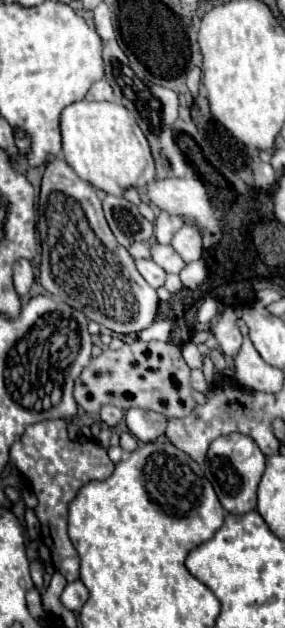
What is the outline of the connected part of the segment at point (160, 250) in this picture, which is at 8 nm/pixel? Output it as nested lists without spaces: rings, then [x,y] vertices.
[[[152,244],[152,246],[150,246],[150,254],[152,254],[152,260],[154,260],[160,268],[164,268],[164,272],[178,274],[178,272],[184,268],[182,258],[174,252],[174,248],[172,248],[172,246]]]

